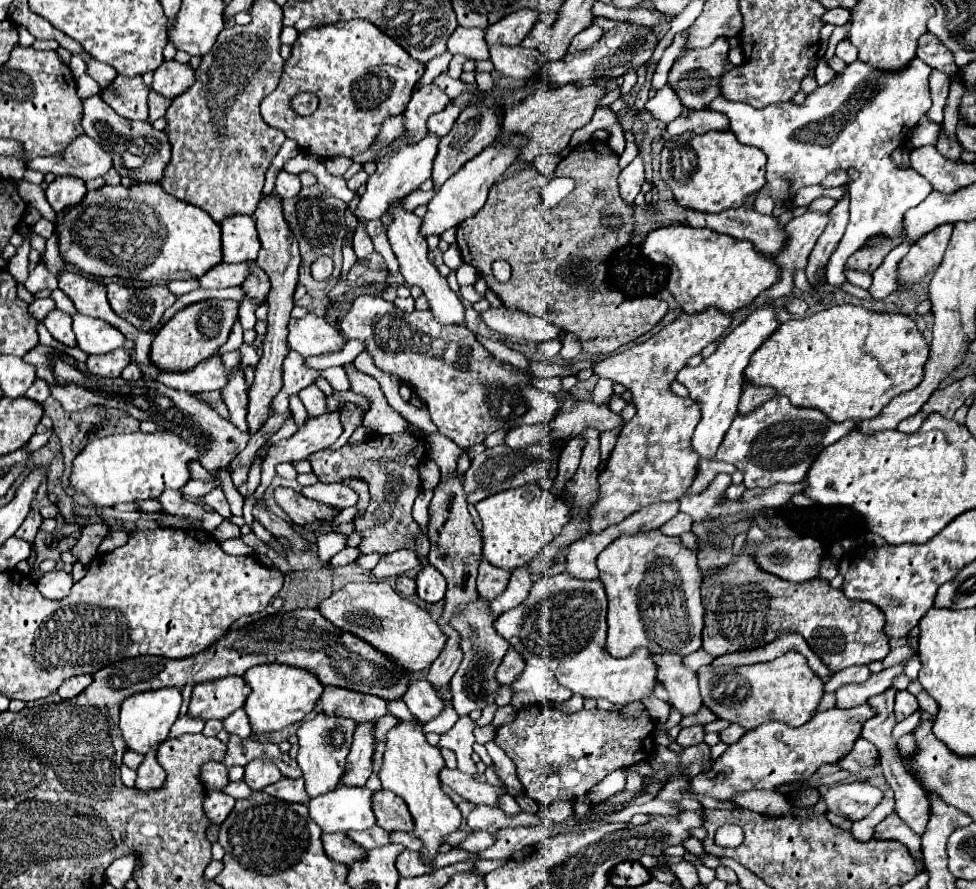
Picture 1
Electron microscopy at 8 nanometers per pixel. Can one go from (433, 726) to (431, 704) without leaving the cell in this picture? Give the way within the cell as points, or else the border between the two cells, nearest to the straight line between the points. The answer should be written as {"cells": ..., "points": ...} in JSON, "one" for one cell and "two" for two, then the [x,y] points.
{"cells":"two","points":[[422,724],[426,724],[435,719],[436,717],[438,717],[441,714],[442,710],[444,709],[444,703],[438,696],[436,689]]}

